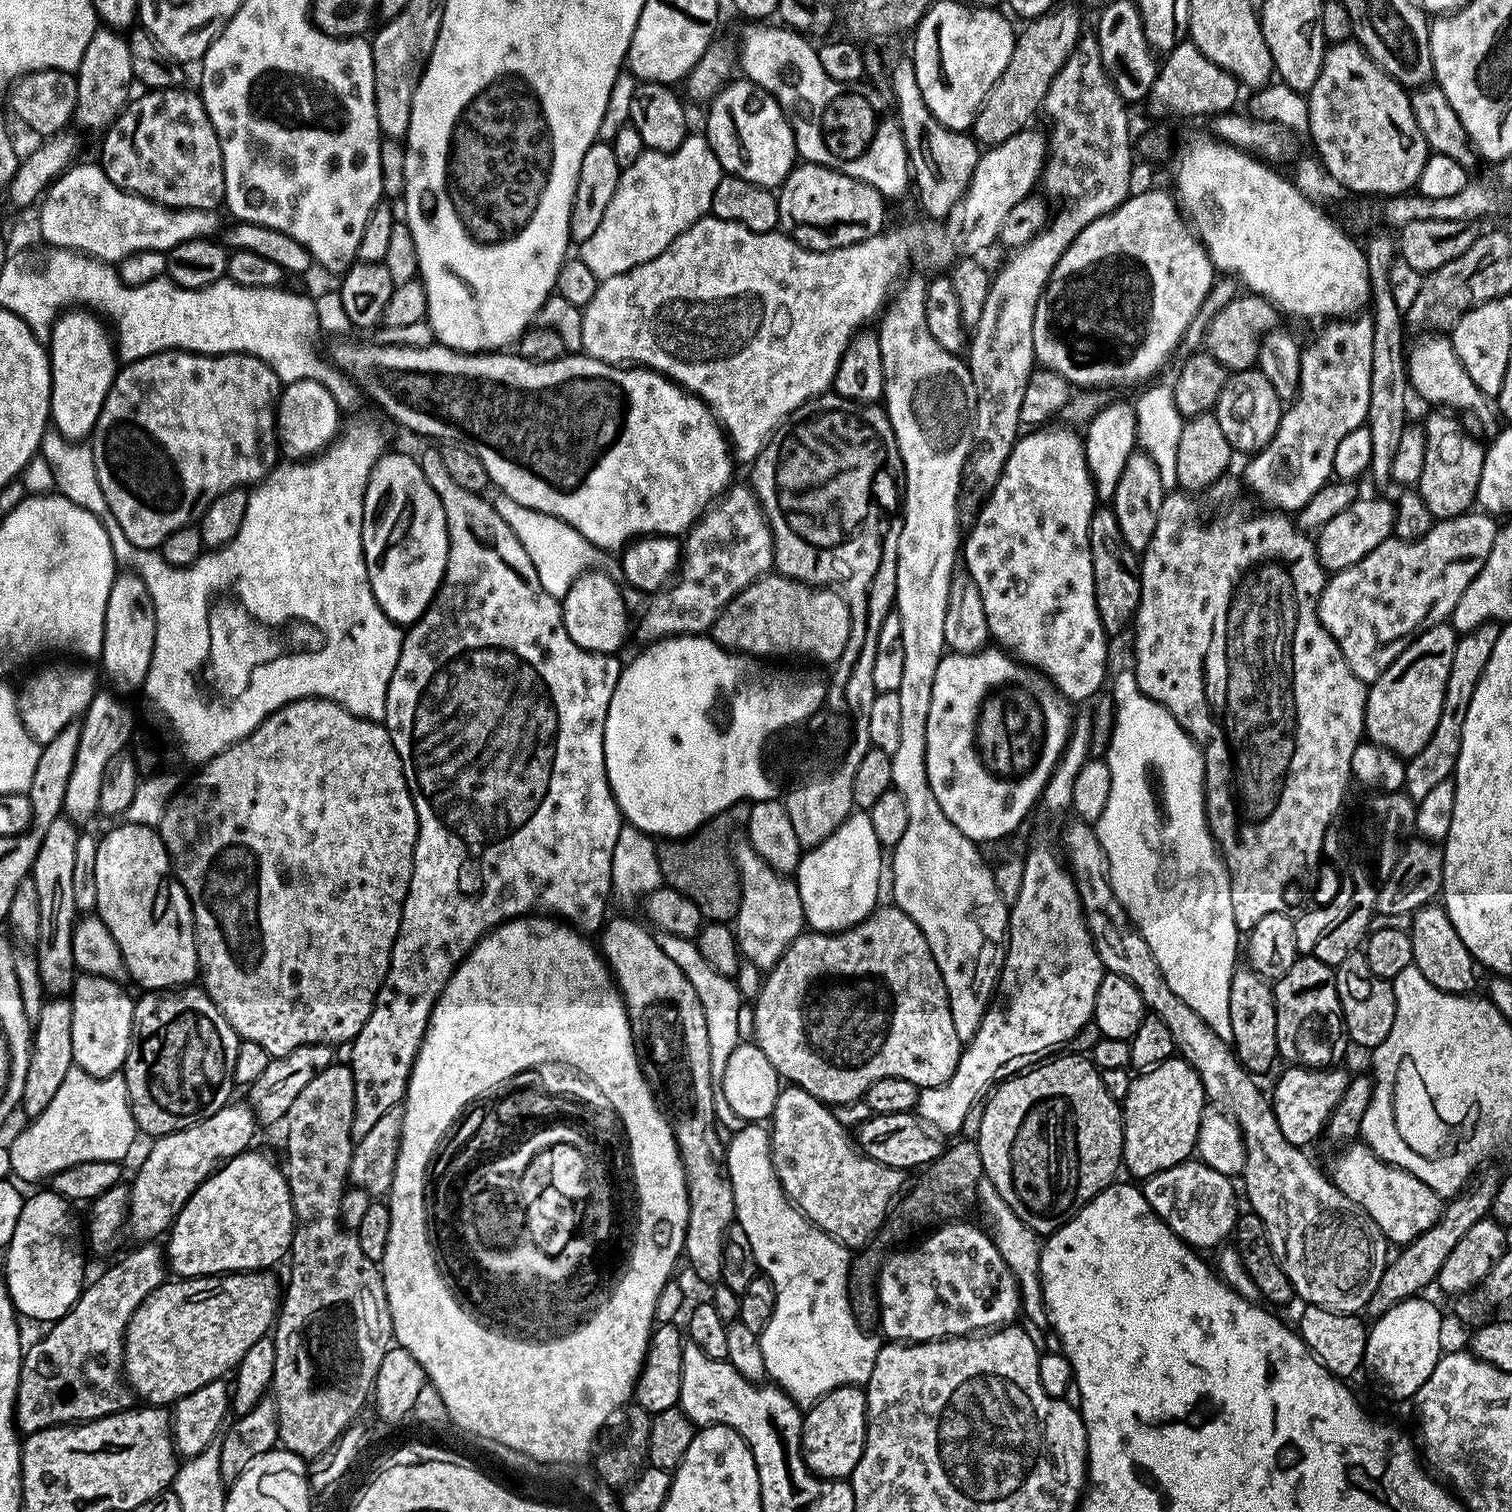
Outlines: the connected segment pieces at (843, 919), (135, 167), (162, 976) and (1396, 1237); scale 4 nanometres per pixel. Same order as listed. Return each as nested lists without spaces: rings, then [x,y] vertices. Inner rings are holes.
[[[853,811],[826,842],[807,849],[800,857],[794,879],[802,898],[805,925],[814,932],[844,932],[862,923],[878,907],[883,872],[885,875],[886,856],[868,812]]]
[[[181,86],[148,90],[141,100],[133,99],[103,133],[98,163],[106,178],[124,192],[133,192],[167,208],[216,210],[224,204],[220,139],[199,95],[186,89]]]
[[[139,822],[132,824],[120,824],[117,828],[112,828],[98,840],[98,863],[94,865],[94,874],[98,878],[98,902],[95,911],[102,922],[110,930],[114,942],[118,942],[118,950],[122,950],[122,958],[127,968],[127,975],[137,980],[144,990],[171,990],[177,986],[188,986],[197,979],[198,965],[196,962],[196,925],[192,923],[192,904],[188,901],[188,895],[184,888],[176,881],[171,864],[168,863],[168,852],[164,849],[164,843],[159,831],[155,827]]]
[[[1363,1142],[1349,1143],[1341,1152],[1344,1153],[1332,1164],[1332,1172],[1330,1168],[1331,1179],[1338,1186],[1338,1190],[1342,1190],[1346,1198],[1350,1198],[1350,1202],[1354,1202],[1362,1210],[1366,1210],[1370,1218],[1374,1218],[1378,1230],[1382,1230],[1382,1234],[1393,1245],[1413,1244],[1419,1236],[1426,1234],[1426,1230],[1430,1230],[1439,1222],[1440,1215],[1444,1213],[1445,1201],[1434,1189],[1426,1186],[1422,1178],[1414,1178],[1414,1174],[1387,1164],[1382,1158],[1374,1155],[1368,1145]]]

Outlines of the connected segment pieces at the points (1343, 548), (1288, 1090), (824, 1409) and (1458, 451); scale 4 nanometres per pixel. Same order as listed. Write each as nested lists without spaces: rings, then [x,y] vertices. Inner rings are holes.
[[[1357,498],[1353,504],[1346,506],[1342,514],[1334,514],[1330,522],[1326,522],[1315,533],[1314,543],[1316,556],[1320,565],[1329,573],[1341,572],[1354,562],[1362,562],[1370,550],[1382,546],[1382,542],[1393,539],[1395,533],[1396,506],[1389,500],[1364,500]]]
[[[1285,1067],[1280,1081],[1270,1091],[1270,1103],[1274,1110],[1274,1118],[1278,1118],[1278,1127],[1282,1129],[1282,1138],[1296,1148],[1307,1149],[1311,1140],[1316,1140],[1327,1129],[1328,1119],[1338,1106],[1350,1079],[1343,1067],[1301,1068]]]
[[[842,1386],[838,1390],[830,1390],[818,1403],[803,1413],[804,1425],[800,1435],[800,1453],[808,1469],[815,1476],[823,1476],[825,1480],[843,1480],[851,1477],[854,1466],[862,1458],[862,1450],[866,1442],[868,1429],[868,1398],[865,1389],[860,1386]]]
[[[1444,410],[1429,412],[1432,413],[1429,414],[1428,420],[1423,421],[1426,434],[1426,466],[1422,466],[1418,491],[1426,506],[1430,506],[1433,518],[1449,520],[1451,516],[1463,516],[1477,503],[1476,491],[1482,475],[1486,448],[1455,420],[1455,415]]]

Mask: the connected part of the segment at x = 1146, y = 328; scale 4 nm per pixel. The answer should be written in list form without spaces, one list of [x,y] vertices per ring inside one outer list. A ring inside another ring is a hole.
[[[1160,188],[1138,192],[1129,195],[1109,216],[1099,216],[1087,224],[1070,242],[1034,310],[1037,365],[1061,375],[1080,390],[1112,390],[1115,384],[1151,381],[1168,355],[1181,347],[1190,322],[1214,283],[1212,259],[1186,223],[1175,195]]]

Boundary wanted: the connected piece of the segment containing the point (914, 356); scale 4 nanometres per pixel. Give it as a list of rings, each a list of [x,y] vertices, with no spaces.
[[[905,279],[899,285],[898,291],[889,299],[882,315],[879,317],[878,335],[880,338],[880,349],[882,350],[882,374],[884,375],[884,394],[882,397],[883,407],[890,418],[890,426],[894,430],[894,438],[898,442],[898,450],[902,458],[904,467],[904,490],[902,493],[902,534],[898,534],[898,562],[896,563],[896,598],[894,601],[894,615],[900,619],[902,626],[902,682],[898,686],[898,702],[901,707],[901,738],[898,742],[898,750],[894,750],[892,755],[892,786],[895,792],[902,794],[906,798],[906,810],[910,814],[910,826],[906,826],[906,834],[902,834],[902,842],[898,842],[896,847],[890,852],[890,876],[892,872],[892,896],[895,907],[901,910],[912,919],[922,930],[930,950],[934,954],[934,962],[942,974],[942,982],[946,986],[946,994],[950,1002],[950,1018],[954,1018],[954,1030],[958,1034],[961,1042],[967,1042],[974,1038],[978,1026],[982,1022],[984,1012],[988,1005],[992,1003],[992,997],[996,990],[996,983],[1000,981],[1000,971],[1004,965],[1004,949],[1008,942],[1008,914],[1009,905],[1005,904],[1003,898],[996,889],[996,877],[993,869],[986,861],[980,857],[977,841],[970,839],[938,806],[938,798],[934,798],[934,790],[930,790],[930,778],[926,774],[926,718],[930,718],[930,698],[934,694],[934,674],[938,670],[938,662],[946,655],[946,645],[944,635],[946,634],[946,606],[950,598],[950,586],[952,577],[958,568],[958,553],[962,548],[962,525],[960,522],[960,511],[958,510],[958,498],[960,497],[960,479],[964,473],[964,467],[968,461],[968,455],[972,449],[972,431],[974,430],[974,414],[976,413],[976,395],[974,394],[974,378],[970,378],[970,370],[967,363],[957,353],[948,352],[930,334],[930,326],[926,326],[926,308],[924,306],[925,281]]]

